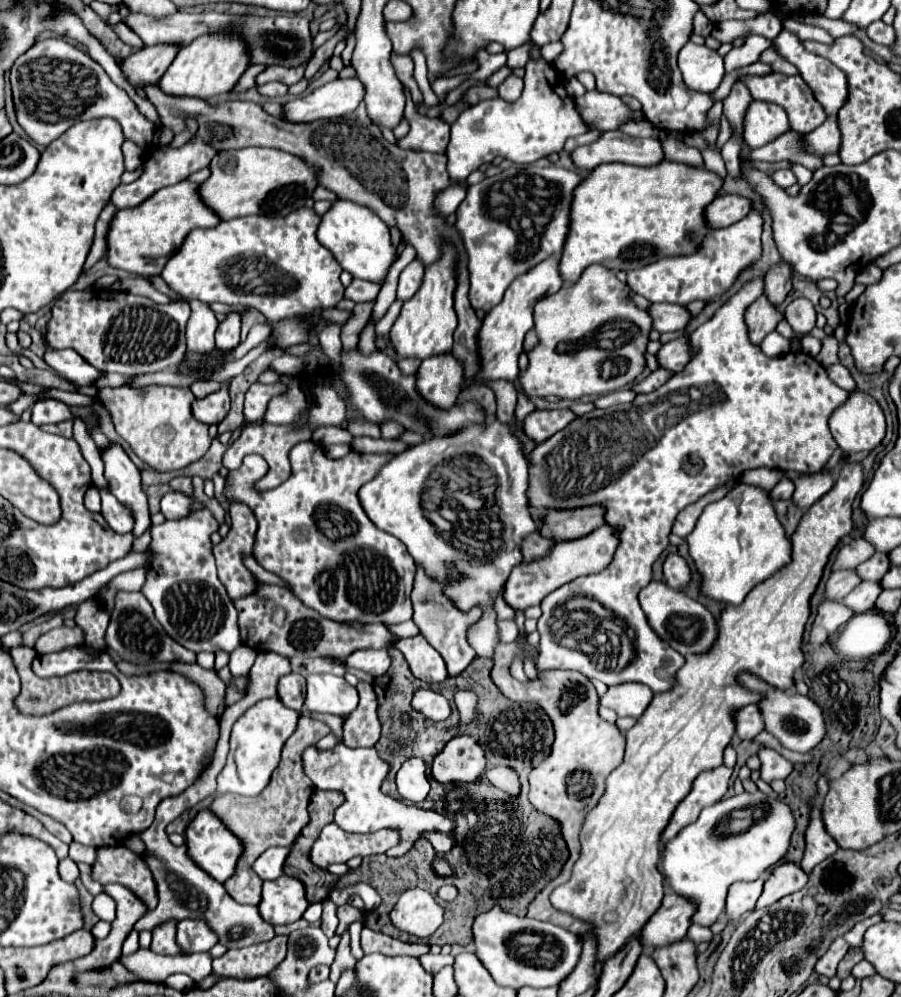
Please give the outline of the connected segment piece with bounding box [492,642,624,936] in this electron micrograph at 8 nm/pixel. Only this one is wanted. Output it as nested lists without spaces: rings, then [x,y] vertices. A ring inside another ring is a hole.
[[[516,642],[500,644],[496,648],[496,664],[492,668],[492,680],[500,688],[500,692],[506,698],[510,698],[512,702],[536,702],[538,706],[542,706],[542,710],[550,716],[550,720],[554,724],[556,740],[552,744],[552,752],[542,764],[538,764],[530,772],[528,800],[538,812],[544,812],[546,816],[554,818],[560,824],[562,838],[570,850],[570,856],[568,856],[566,864],[562,866],[560,876],[556,880],[552,880],[550,884],[546,884],[546,888],[530,902],[528,916],[542,920],[542,922],[552,922],[556,926],[566,928],[572,934],[582,936],[588,932],[590,926],[578,918],[572,918],[570,914],[554,910],[552,904],[548,902],[548,894],[570,878],[572,864],[580,854],[578,832],[580,832],[582,820],[584,820],[586,812],[590,808],[594,808],[594,804],[598,804],[598,800],[604,792],[606,776],[622,762],[624,736],[620,736],[620,730],[616,728],[616,724],[610,724],[598,716],[598,694],[596,694],[594,686],[588,682],[588,678],[584,678],[580,672],[570,672],[570,670],[546,670],[546,672],[542,672],[540,680],[530,680],[524,686],[518,680],[514,680],[508,672],[508,666],[516,654],[520,654],[520,648],[516,646]],[[576,770],[580,774],[584,774],[586,782],[570,780]]]

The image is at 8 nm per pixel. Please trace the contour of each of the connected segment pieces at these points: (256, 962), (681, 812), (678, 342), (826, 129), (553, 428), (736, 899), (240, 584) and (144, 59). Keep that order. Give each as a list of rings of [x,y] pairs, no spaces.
[[[277,935],[260,946],[256,944],[250,948],[228,950],[224,956],[214,958],[214,976],[230,976],[238,980],[252,980],[264,976],[284,958],[287,942],[287,936]]]
[[[726,764],[702,772],[690,790],[690,794],[678,804],[676,812],[672,814],[670,824],[662,832],[662,844],[666,844],[670,838],[674,838],[686,824],[692,824],[698,814],[706,808],[716,804],[726,792],[728,792],[728,782],[732,776],[734,768],[728,768]]]
[[[680,336],[668,344],[664,344],[658,354],[656,354],[658,366],[670,370],[672,374],[682,372],[686,360],[690,360],[690,348],[688,348],[688,338]]]
[[[836,116],[826,118],[824,124],[820,124],[816,130],[806,134],[806,140],[810,144],[810,150],[816,152],[818,156],[824,156],[822,152],[826,152],[818,148],[840,148],[840,130],[838,130]]]
[[[558,408],[558,410],[534,410],[524,418],[524,434],[540,444],[542,440],[550,438],[554,432],[562,430],[570,420],[576,416],[568,408]]]
[[[754,880],[754,882],[738,882],[730,886],[728,900],[726,900],[726,916],[728,920],[740,922],[748,912],[756,908],[756,902],[762,894],[762,884],[764,880]]]
[[[232,504],[228,518],[232,524],[230,532],[220,544],[212,548],[212,552],[218,566],[218,578],[226,586],[228,596],[234,600],[238,596],[246,596],[246,592],[254,592],[256,578],[244,568],[242,552],[252,552],[256,518],[244,504]]]
[[[158,44],[146,46],[120,62],[120,70],[128,84],[134,90],[144,90],[146,86],[158,84],[166,68],[172,64],[178,48],[172,44]]]

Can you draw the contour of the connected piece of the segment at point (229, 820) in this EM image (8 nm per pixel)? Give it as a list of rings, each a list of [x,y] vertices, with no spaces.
[[[302,714],[298,720],[298,728],[294,736],[290,736],[282,748],[282,760],[280,766],[274,770],[270,784],[264,788],[262,794],[258,796],[238,796],[238,794],[222,794],[212,800],[208,806],[210,812],[214,812],[220,822],[226,824],[226,828],[240,838],[244,844],[244,852],[236,864],[234,876],[230,876],[224,882],[226,892],[240,904],[250,904],[260,900],[260,890],[262,890],[262,880],[254,876],[252,872],[252,862],[270,846],[290,846],[294,838],[298,836],[300,828],[308,824],[308,802],[312,796],[312,780],[304,772],[304,762],[302,762],[302,752],[312,746],[312,742],[318,742],[322,736],[328,734],[328,726],[320,720],[310,718],[308,714]]]

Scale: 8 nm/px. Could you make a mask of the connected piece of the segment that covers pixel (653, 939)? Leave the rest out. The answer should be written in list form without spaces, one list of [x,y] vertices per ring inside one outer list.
[[[666,892],[662,906],[638,932],[642,946],[650,950],[682,940],[690,926],[692,914],[694,914],[694,904],[690,904],[690,900],[676,896],[674,892]]]

